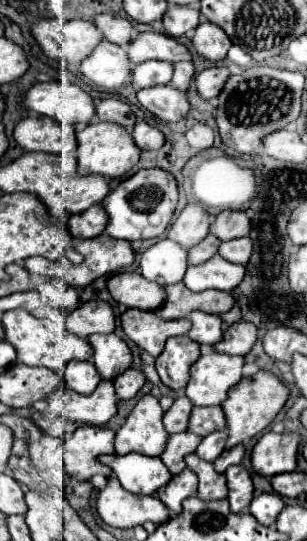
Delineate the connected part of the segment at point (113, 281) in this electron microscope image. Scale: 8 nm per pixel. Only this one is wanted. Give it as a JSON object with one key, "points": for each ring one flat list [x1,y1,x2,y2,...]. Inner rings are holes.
{"points":[[121,272,107,280,107,290,117,304,127,308,139,310,157,310,163,300,165,292,159,284,145,280,137,272]]}

